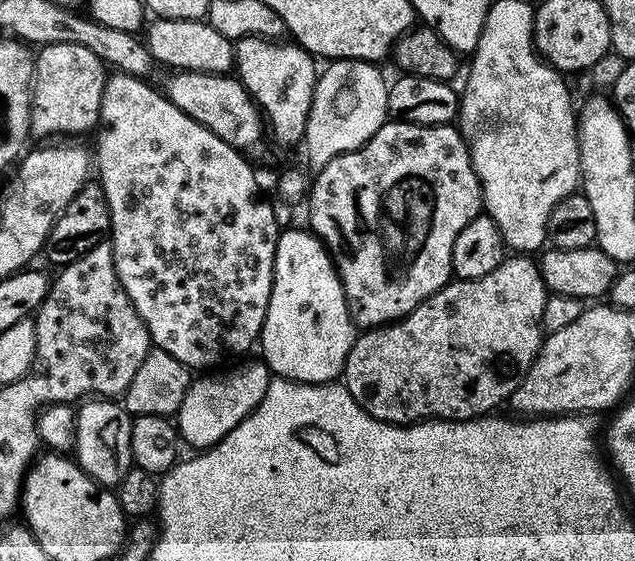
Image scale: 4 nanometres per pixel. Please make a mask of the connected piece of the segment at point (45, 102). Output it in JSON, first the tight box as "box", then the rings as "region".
{"box":[29,43,107,139],"region":[[[75,43],[43,45],[35,53],[35,76],[31,86],[29,123],[34,138],[57,139],[62,135],[85,135],[88,129],[96,130],[101,120],[101,100],[105,90],[107,66],[87,47]]]}

